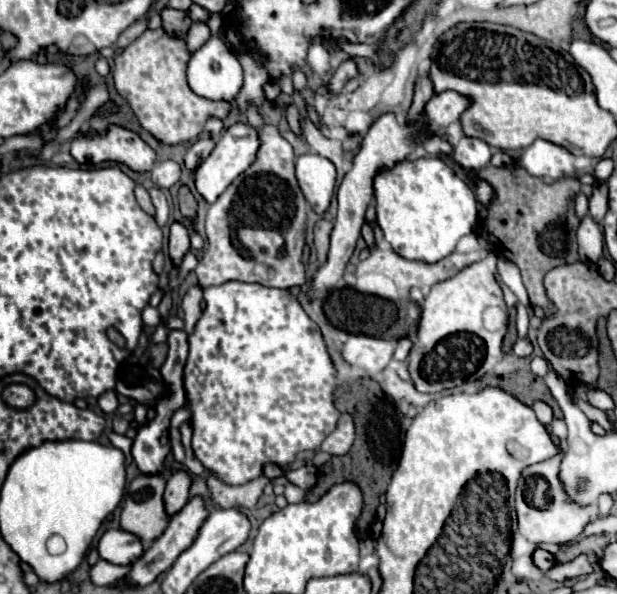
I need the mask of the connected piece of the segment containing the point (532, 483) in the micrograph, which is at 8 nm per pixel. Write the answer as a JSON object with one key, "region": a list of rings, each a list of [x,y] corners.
{"region":[[[562,448],[562,452],[558,452],[554,458],[546,460],[546,462],[538,462],[534,466],[528,466],[522,472],[522,478],[520,478],[520,484],[516,490],[518,532],[534,544],[570,542],[584,532],[588,522],[594,522],[600,516],[596,504],[578,506],[578,502],[574,502],[566,494],[566,490],[558,478],[558,470],[560,470],[560,462],[562,462],[564,452],[566,452],[566,448]]]}

